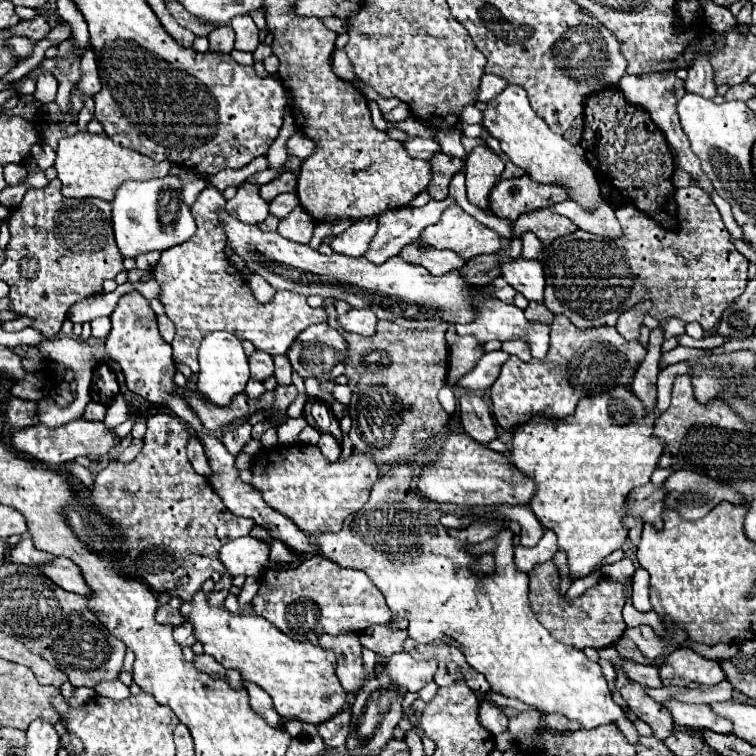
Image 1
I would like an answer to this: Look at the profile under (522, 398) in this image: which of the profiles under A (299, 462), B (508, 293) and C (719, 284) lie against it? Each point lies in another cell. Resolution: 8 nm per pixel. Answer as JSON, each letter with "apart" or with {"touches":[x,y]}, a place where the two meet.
{"A":"apart","B":"apart","C":{"touches":[582,328]}}

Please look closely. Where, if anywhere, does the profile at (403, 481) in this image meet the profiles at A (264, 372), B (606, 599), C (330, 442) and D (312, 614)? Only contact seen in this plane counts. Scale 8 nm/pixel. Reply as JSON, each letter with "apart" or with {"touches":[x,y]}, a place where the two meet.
{"A":"apart","B":{"touches":[542,623]},"C":"apart","D":{"touches":[364,574]}}

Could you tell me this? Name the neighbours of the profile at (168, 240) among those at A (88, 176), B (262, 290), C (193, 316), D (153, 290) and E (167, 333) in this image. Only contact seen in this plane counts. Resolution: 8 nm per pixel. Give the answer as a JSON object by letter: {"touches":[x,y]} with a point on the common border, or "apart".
{"A":{"touches":[136,180]},"B":"apart","C":{"touches":[186,239]},"D":"apart","E":"apart"}

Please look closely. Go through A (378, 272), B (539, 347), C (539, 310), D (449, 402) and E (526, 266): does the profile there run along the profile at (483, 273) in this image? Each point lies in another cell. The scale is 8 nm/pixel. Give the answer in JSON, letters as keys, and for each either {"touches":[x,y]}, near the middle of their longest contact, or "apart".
{"A":{"touches":[466,279]},"B":{"touches":[481,287]},"C":"apart","D":"apart","E":{"touches":[499,264]}}

